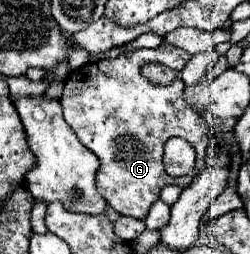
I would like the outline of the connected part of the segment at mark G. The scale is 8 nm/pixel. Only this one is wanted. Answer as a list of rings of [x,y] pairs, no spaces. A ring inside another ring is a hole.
[[[162,41],[156,49],[134,49],[118,57],[86,63],[72,71],[64,83],[60,97],[64,119],[78,139],[100,159],[96,173],[98,193],[120,215],[146,219],[162,187],[186,187],[192,183],[188,177],[174,179],[164,171],[162,149],[166,139],[184,137],[196,151],[196,175],[204,169],[208,125],[206,119],[184,101],[182,79],[176,77],[170,85],[154,85],[142,75],[146,63],[162,63],[174,71],[182,71],[188,61],[190,53]]]

